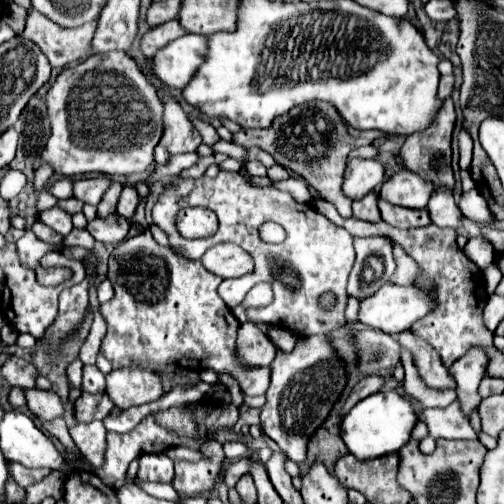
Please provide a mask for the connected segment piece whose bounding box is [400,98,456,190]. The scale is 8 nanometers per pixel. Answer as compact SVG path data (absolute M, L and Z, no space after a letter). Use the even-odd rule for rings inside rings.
M448 98L444 102L444 108L438 112L436 120L430 124L428 130L432 130L430 134L426 132L418 132L406 138L402 150L400 150L400 158L406 170L416 172L420 178L424 178L426 182L434 184L434 188L454 188L454 172L452 172L452 130L456 124L456 112L454 112L454 104Z

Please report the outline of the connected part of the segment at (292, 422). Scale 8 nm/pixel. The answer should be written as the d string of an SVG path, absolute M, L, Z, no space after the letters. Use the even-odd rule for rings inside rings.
M300 336L294 352L290 354L274 345L276 358L270 364L270 388L266 392L268 402L260 414L260 428L290 460L304 462L308 438L326 420L332 404L346 386L344 362L332 352L326 336Z

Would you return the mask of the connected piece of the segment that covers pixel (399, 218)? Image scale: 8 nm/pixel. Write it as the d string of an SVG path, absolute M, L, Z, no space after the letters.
M378 198L378 208L382 214L382 220L396 226L396 228L420 228L430 224L428 210L412 210L412 208L400 208L392 206L390 202Z

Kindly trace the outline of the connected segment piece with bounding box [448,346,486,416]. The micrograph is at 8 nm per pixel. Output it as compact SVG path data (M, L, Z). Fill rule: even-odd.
M474 346L468 350L466 356L458 358L450 364L448 372L456 382L458 400L462 402L462 410L470 416L472 408L480 404L478 396L478 384L484 378L484 364L486 364L486 352L482 346Z

